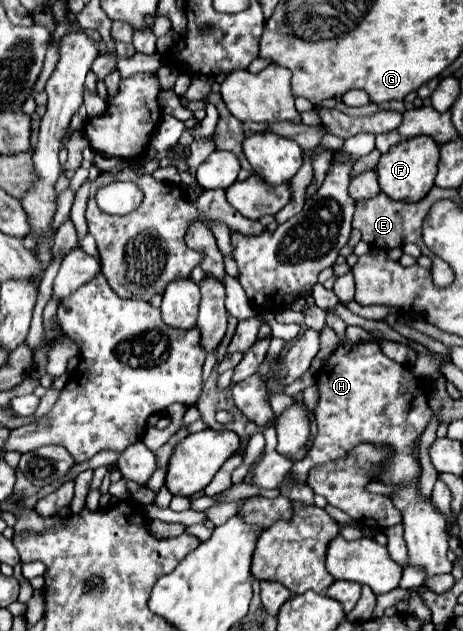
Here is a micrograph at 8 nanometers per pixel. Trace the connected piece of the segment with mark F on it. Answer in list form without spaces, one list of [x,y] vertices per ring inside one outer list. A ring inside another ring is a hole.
[[[415,136],[403,140],[379,158],[379,166],[377,166],[379,188],[397,202],[419,202],[433,188],[437,162],[439,162],[439,146],[429,136]]]

